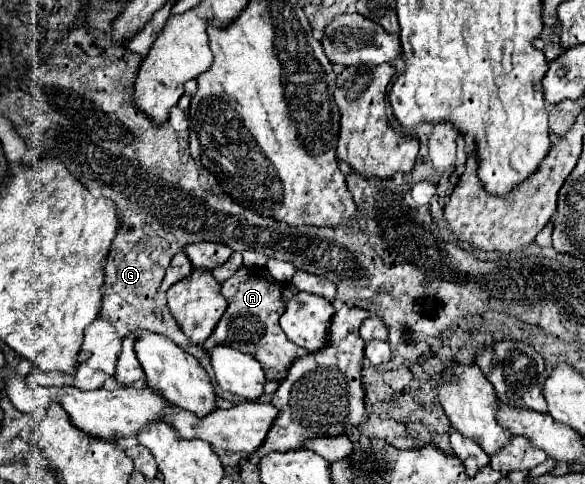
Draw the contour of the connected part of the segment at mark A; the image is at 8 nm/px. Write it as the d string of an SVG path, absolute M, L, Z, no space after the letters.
M240 267L230 279L222 283L222 295L228 301L228 309L218 321L214 333L204 341L204 351L210 351L216 345L230 345L230 347L244 347L246 353L254 355L258 363L264 367L266 377L280 381L284 379L290 363L296 357L306 355L302 347L296 347L294 343L288 341L286 333L280 329L278 319L284 313L284 303L282 303L282 283L276 283L272 275L268 275L266 267Z

